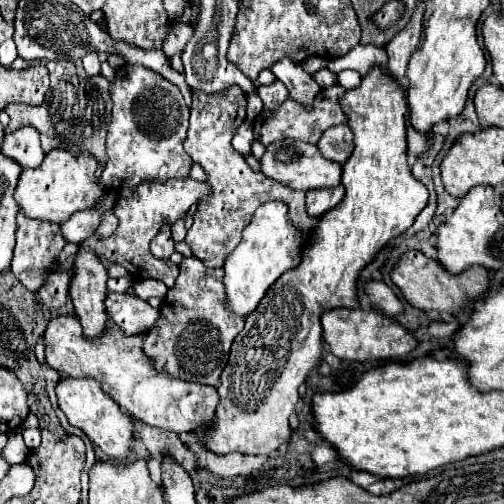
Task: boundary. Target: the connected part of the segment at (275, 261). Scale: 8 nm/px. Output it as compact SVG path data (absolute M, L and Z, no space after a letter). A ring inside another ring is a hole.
M282 202L262 204L242 232L240 244L224 260L224 306L236 316L248 316L256 310L266 290L302 258L302 236L288 222L288 206Z

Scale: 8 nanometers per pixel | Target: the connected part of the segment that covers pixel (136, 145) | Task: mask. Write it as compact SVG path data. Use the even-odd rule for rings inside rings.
M124 64L110 82L114 102L112 122L108 126L108 164L102 172L106 188L136 188L146 180L168 180L188 176L192 158L182 148L188 130L188 108L180 90L164 76L144 68Z

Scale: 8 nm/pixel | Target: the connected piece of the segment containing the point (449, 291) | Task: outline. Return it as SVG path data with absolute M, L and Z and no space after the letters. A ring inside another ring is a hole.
M418 250L404 252L400 256L400 260L396 262L396 266L392 268L390 278L400 288L406 302L412 304L418 310L424 310L424 312L456 314L462 308L470 306L476 296L486 294L486 290L488 290L488 272L486 272L486 268L470 266L460 274L448 274L448 272L444 272L444 268L436 260L426 258Z

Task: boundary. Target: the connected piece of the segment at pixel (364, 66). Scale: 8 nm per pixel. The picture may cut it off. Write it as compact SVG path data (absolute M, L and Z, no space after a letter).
M354 46L346 56L342 58L330 58L326 62L326 68L330 72L340 72L340 70L356 70L364 76L366 70L372 70L374 66L384 66L388 60L388 56L384 54L384 48L376 48L376 46Z

